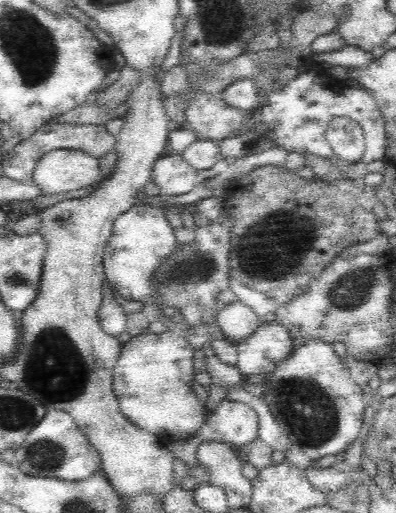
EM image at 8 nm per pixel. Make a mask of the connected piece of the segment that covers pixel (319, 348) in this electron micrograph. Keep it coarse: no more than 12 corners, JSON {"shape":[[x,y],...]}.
{"shape":[[307,342],[261,398],[313,464],[347,452],[363,390],[331,344]]}

